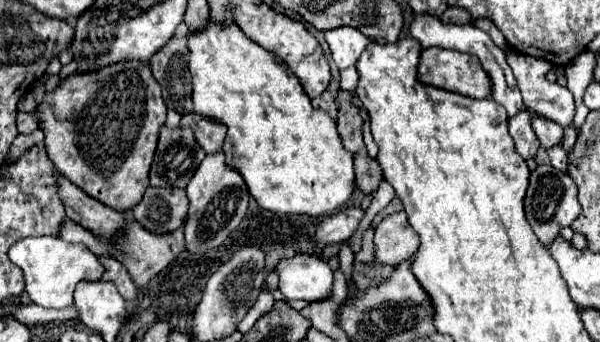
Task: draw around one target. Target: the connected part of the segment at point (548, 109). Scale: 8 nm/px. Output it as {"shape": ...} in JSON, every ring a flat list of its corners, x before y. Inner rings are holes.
{"shape":[[510,51,508,53,508,65,514,71,514,77,518,81,518,87,522,91,524,105,528,111,532,111,536,117,550,119,562,127,568,127,572,123,572,119,574,119,574,97,572,97,572,93,566,87,562,87,558,83,550,83,546,79,546,73,552,69,552,63,548,63,546,59,536,59,536,57,528,57,528,55,520,55,520,53]]}

